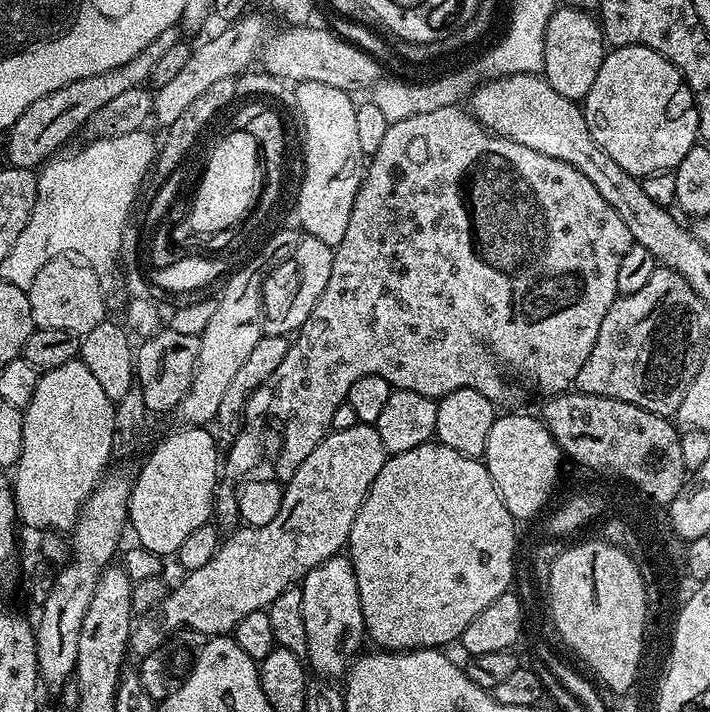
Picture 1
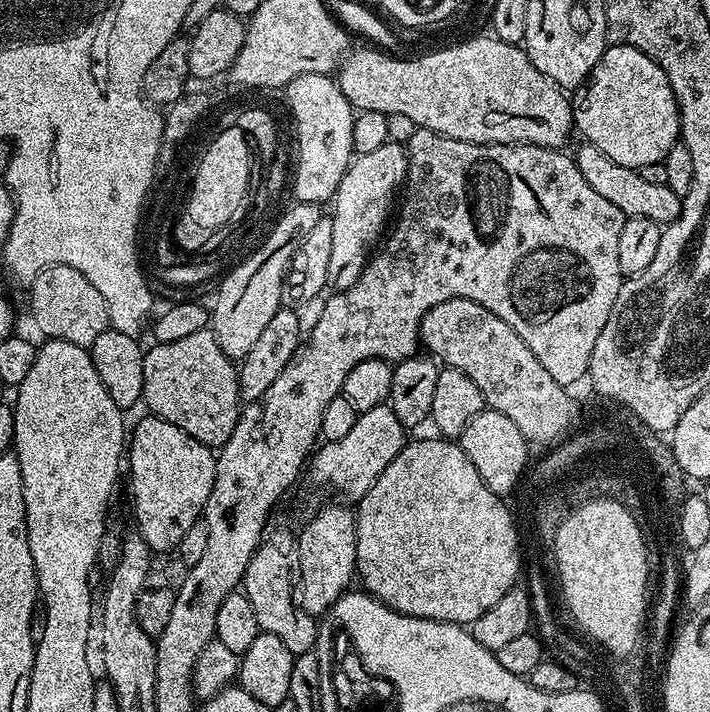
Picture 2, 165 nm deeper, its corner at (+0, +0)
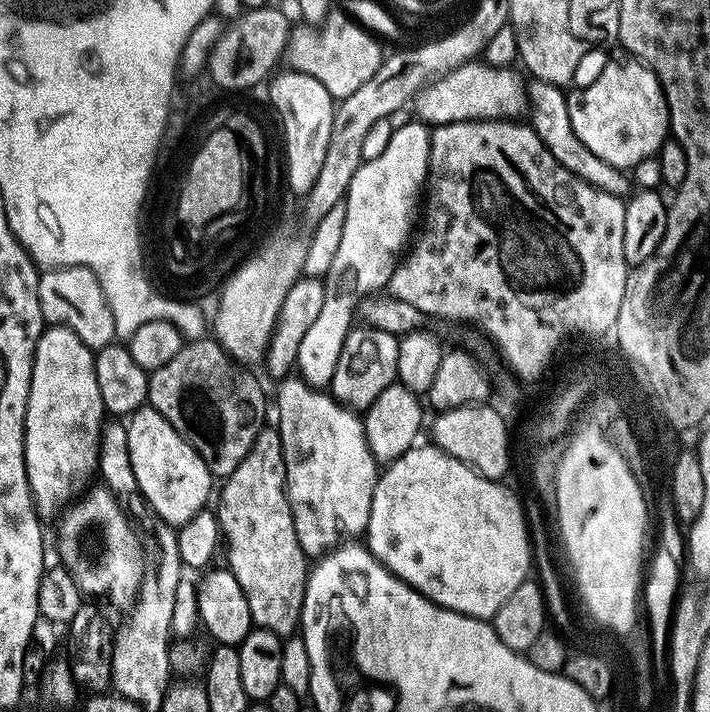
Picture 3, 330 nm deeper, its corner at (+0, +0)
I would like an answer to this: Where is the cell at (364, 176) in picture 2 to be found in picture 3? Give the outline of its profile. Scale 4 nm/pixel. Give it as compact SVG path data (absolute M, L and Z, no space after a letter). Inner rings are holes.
M414 118L406 126L393 128L386 150L382 150L382 154L378 154L378 158L366 160L360 164L354 178L350 178L348 195L342 201L346 206L346 223L342 230L342 243L338 246L330 270L322 278L326 290L326 302L322 302L322 314L318 314L318 318L314 318L306 338L302 338L302 342L298 345L295 371L300 379L305 380L311 388L324 390L331 385L334 378L334 366L338 366L338 354L342 350L345 338L354 327L354 317L357 315L360 301L365 296L387 289L390 278L396 269L398 257L409 247L410 237L413 235L412 219L416 216L416 207L419 204L421 207L422 193L426 188L431 141L432 133L429 125Z

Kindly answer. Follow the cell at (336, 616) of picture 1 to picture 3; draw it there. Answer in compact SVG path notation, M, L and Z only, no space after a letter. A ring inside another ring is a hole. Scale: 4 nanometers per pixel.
M292 374L279 381L276 392L276 404L274 400L274 412L280 415L278 427L280 429L280 441L282 442L282 454L286 462L286 491L290 502L290 514L294 518L294 534L298 534L298 542L302 546L305 556L309 558L319 558L337 548L340 544L351 541L353 538L360 538L367 533L370 522L370 502L374 502L374 486L378 475L378 462L374 454L368 449L366 434L364 433L363 419L353 409L347 408L340 403L335 396L319 388L311 388L299 375Z

